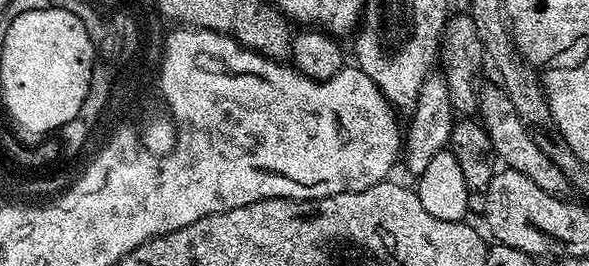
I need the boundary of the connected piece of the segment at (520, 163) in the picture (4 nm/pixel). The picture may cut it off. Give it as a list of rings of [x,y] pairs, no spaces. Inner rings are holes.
[[[495,83],[487,84],[484,88],[482,85],[478,93],[477,119],[489,134],[491,150],[496,157],[514,172],[525,174],[525,178],[537,182],[537,186],[541,186],[546,192],[563,196],[569,188],[565,174],[561,174],[561,170],[557,170],[557,166],[553,166],[553,162],[545,158],[545,154],[541,154],[541,146],[533,142],[533,134],[529,134],[525,122],[521,122],[521,114],[517,114],[517,106],[513,106],[513,102],[507,97],[507,91]]]

